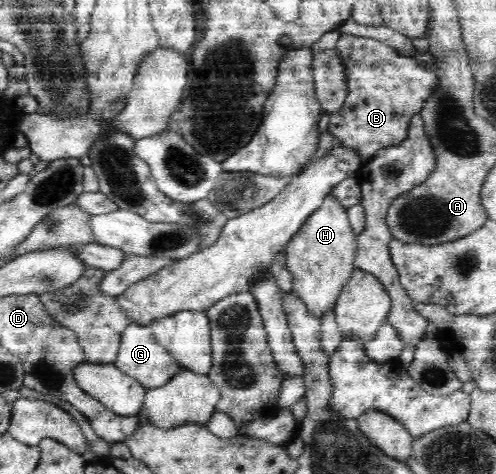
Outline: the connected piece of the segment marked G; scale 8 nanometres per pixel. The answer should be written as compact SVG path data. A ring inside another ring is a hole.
M131 324L125 328L114 365L147 389L166 386L175 379L178 372L184 370L169 351L155 339L149 325L142 326L141 324Z

